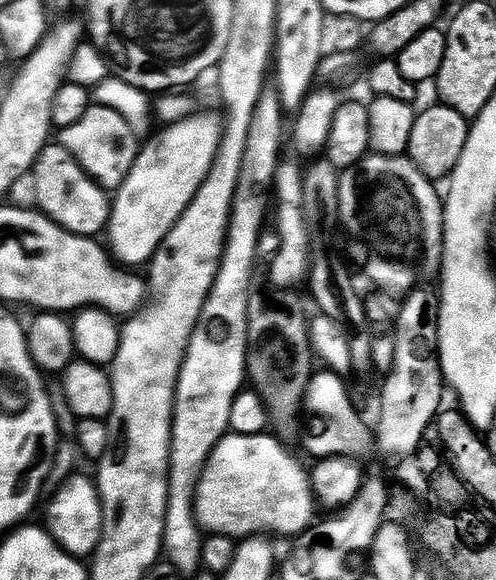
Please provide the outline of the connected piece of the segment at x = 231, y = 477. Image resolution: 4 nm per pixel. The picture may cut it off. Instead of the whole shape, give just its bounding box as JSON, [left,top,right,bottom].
[195,431,317,539]

